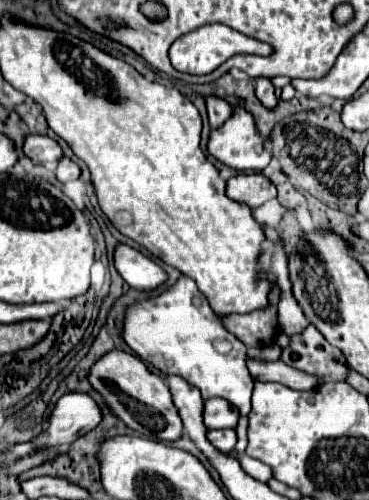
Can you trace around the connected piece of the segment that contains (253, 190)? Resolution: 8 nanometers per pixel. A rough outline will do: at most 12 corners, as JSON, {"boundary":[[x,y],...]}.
{"boundary":[[235,175],[227,197],[259,207],[277,195],[265,175]]}

